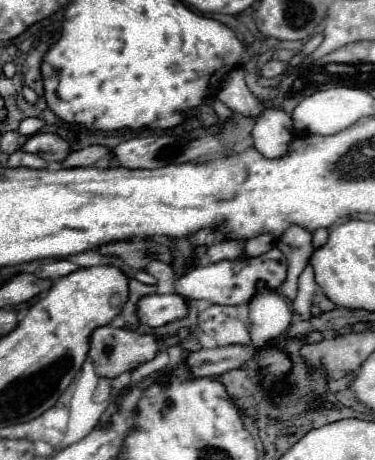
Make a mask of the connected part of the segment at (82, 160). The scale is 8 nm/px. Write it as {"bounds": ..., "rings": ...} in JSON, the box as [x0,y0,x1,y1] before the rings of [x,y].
{"bounds":[61,146,113,168],"rings":[[[87,146],[87,148],[83,148],[83,150],[77,150],[77,152],[69,154],[67,160],[61,162],[61,166],[63,166],[63,168],[93,166],[93,164],[97,164],[99,160],[107,160],[107,158],[111,158],[111,156],[113,156],[113,152],[111,152],[111,148],[107,148],[107,146]]]}

